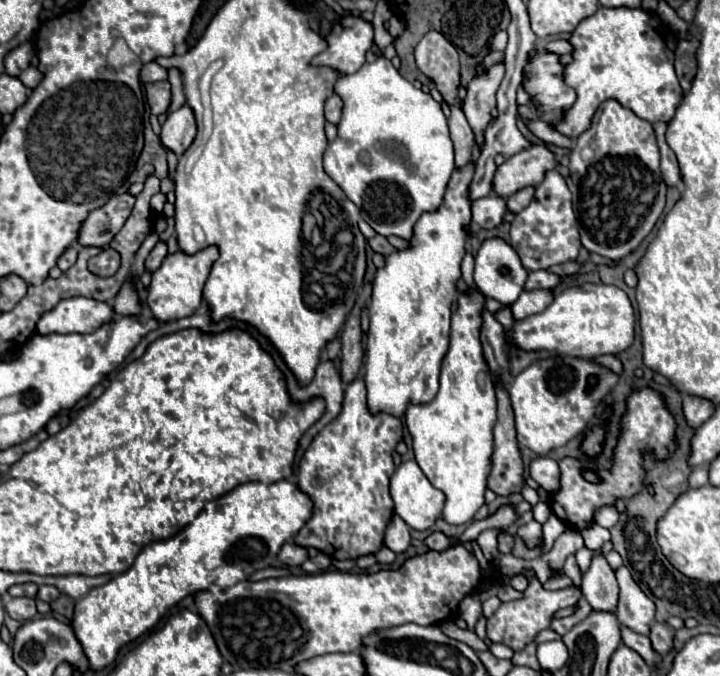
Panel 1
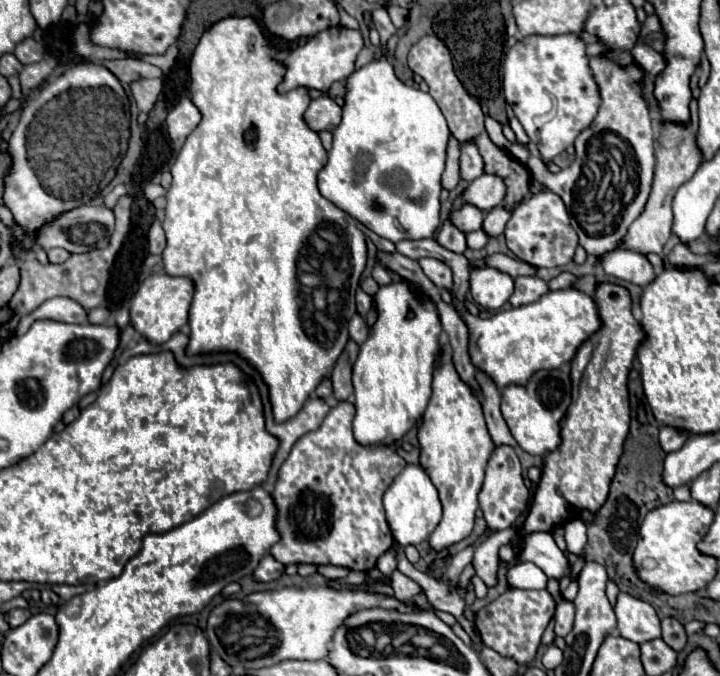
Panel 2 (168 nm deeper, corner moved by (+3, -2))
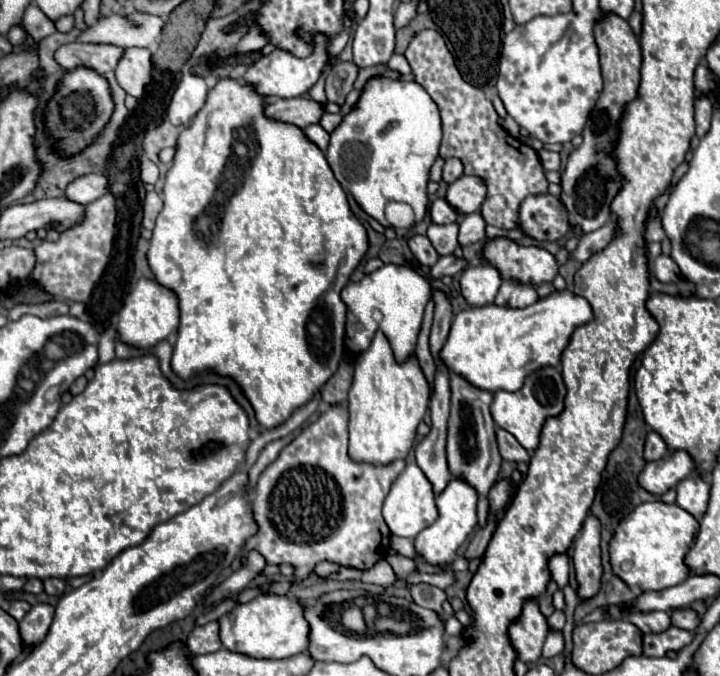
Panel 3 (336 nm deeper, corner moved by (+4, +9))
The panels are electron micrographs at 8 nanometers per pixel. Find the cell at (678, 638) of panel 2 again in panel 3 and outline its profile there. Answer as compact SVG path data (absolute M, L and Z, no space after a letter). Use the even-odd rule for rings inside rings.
M675 609L675 611L671 611L671 621L675 627L695 631L701 623L701 617L695 609Z

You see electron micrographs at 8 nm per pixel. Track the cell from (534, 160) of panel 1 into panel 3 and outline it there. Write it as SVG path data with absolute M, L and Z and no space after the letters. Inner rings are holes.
M463 175L447 187L445 199L463 217L463 215L479 211L485 195L487 195L487 187L479 177Z

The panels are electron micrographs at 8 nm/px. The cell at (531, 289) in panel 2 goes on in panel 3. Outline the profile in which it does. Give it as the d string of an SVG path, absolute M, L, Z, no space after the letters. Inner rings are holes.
M503 281L499 293L495 297L497 305L507 305L513 309L523 309L537 301L537 293L529 285L521 285L517 281Z

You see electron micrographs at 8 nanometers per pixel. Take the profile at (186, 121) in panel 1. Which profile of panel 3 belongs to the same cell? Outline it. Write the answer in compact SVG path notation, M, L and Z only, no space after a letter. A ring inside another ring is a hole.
M183 73L166 111L169 121L173 125L187 125L205 105L207 93L209 87L203 81L203 77L197 77L193 73Z

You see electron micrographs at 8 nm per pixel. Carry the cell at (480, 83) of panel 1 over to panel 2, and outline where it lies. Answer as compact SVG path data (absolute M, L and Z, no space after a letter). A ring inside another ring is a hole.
M468 140L464 146L462 146L462 156L460 156L460 172L462 172L462 178L472 182L474 178L478 178L480 174L484 174L484 160L476 148L476 142Z

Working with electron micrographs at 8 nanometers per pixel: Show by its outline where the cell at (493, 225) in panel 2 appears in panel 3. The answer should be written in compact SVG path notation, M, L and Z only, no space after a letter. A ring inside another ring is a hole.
M471 213L465 215L459 223L459 245L467 247L471 243L483 241L485 239L485 221L481 217L481 213Z

